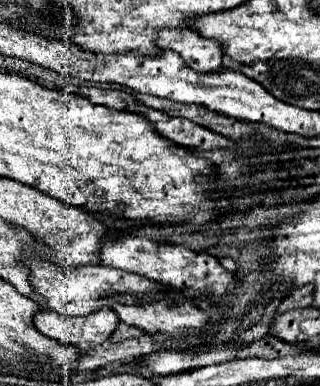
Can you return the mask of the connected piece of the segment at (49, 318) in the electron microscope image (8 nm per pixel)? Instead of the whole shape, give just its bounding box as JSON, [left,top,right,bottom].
[34,308,120,352]

